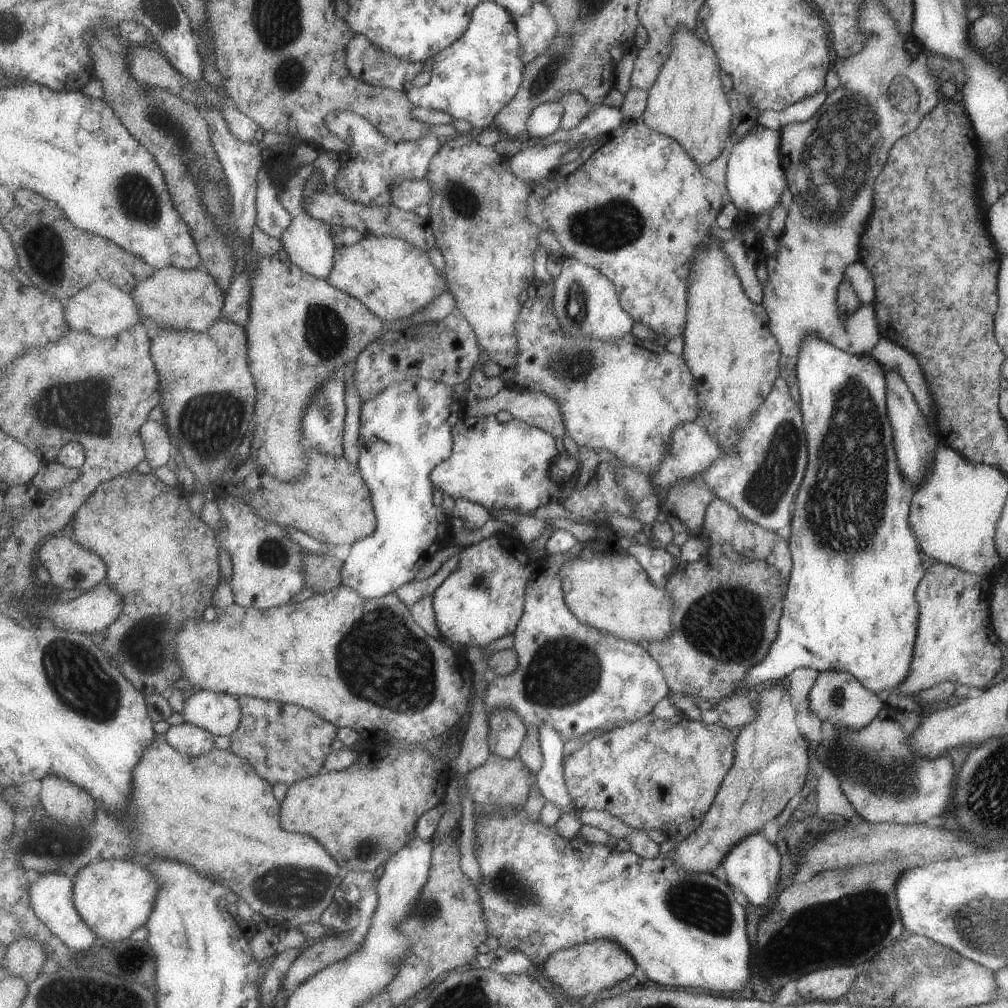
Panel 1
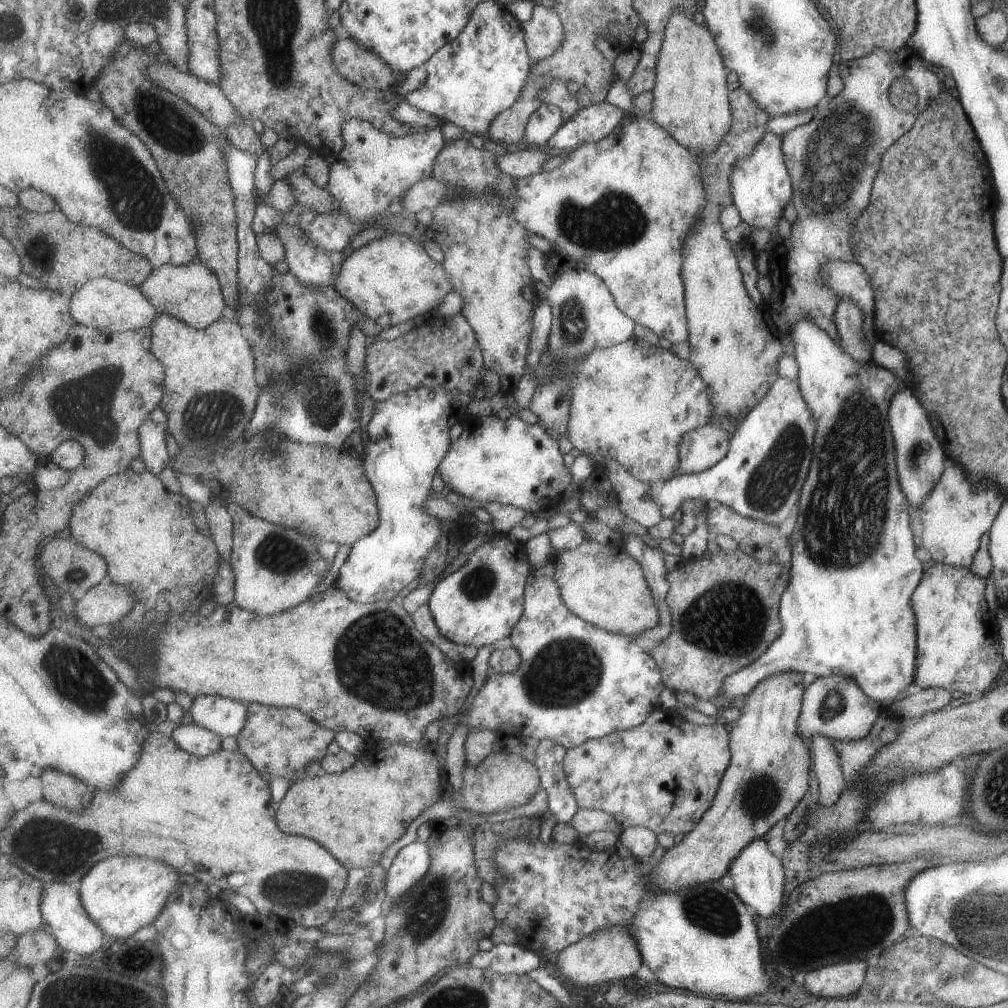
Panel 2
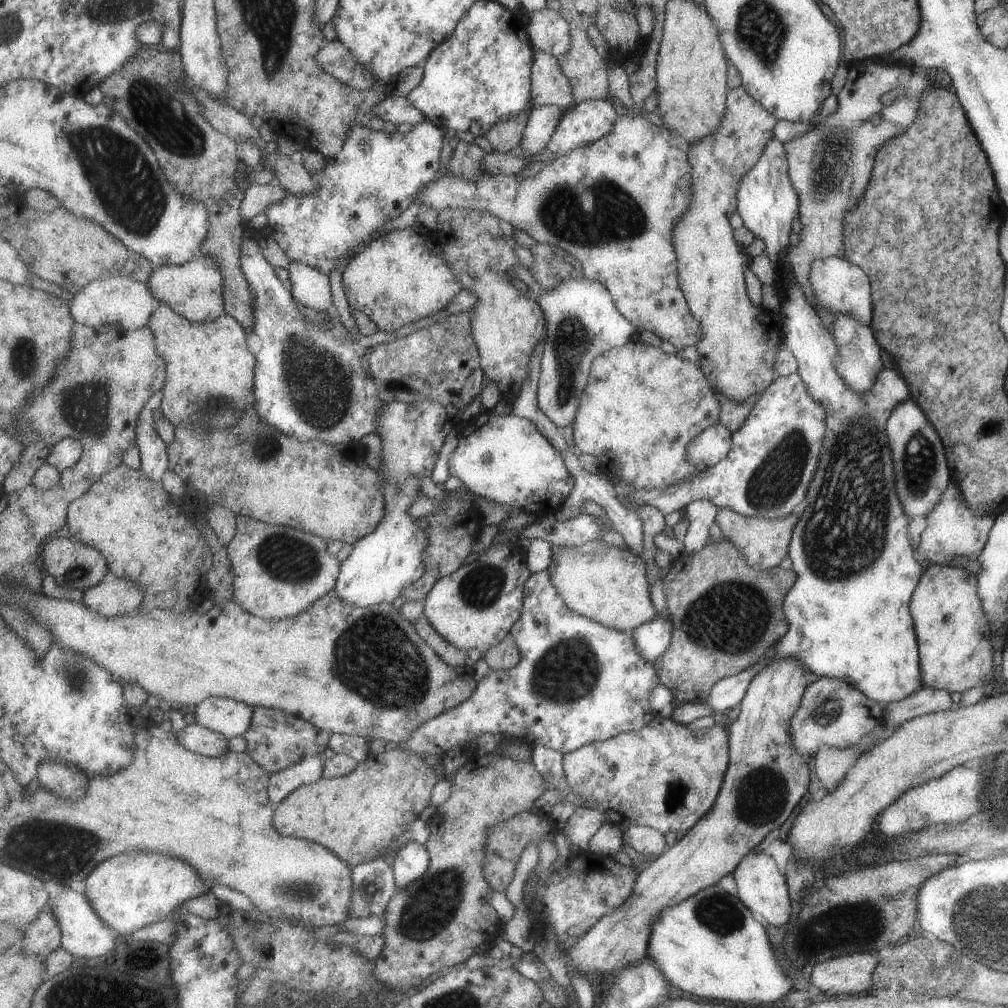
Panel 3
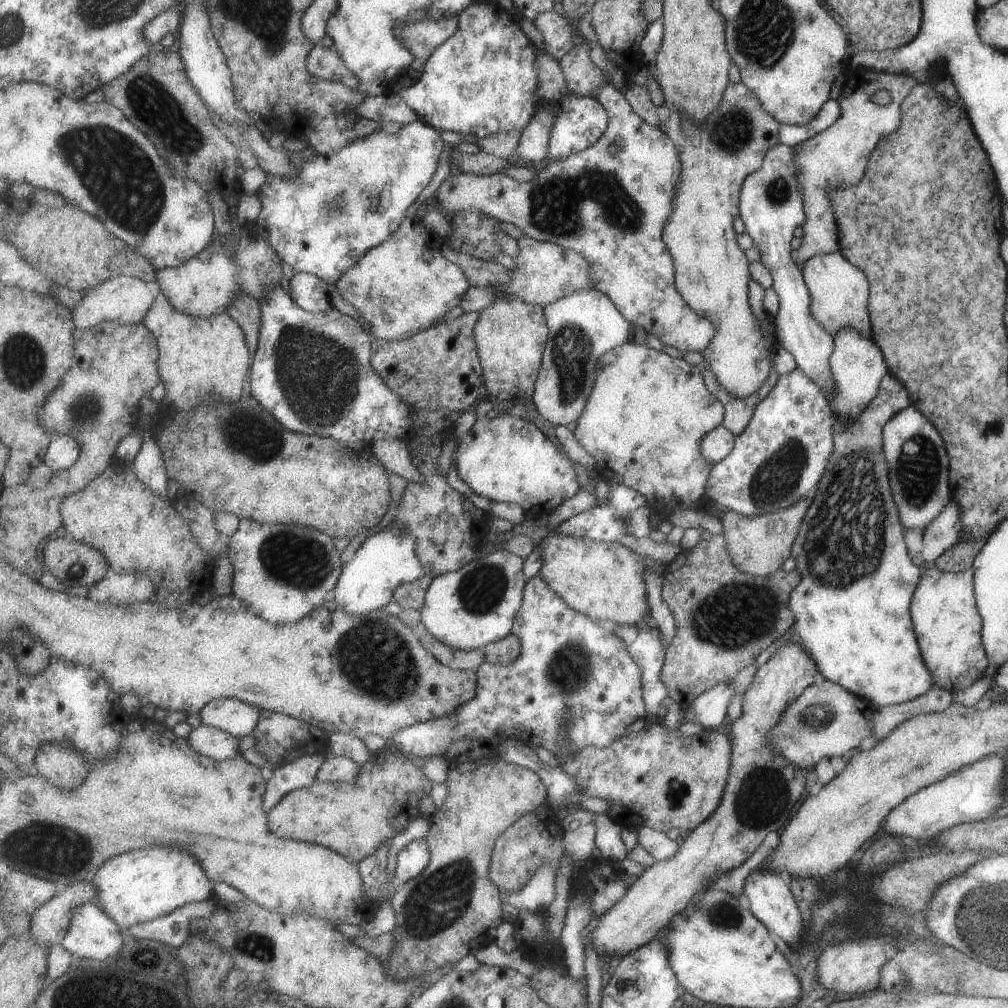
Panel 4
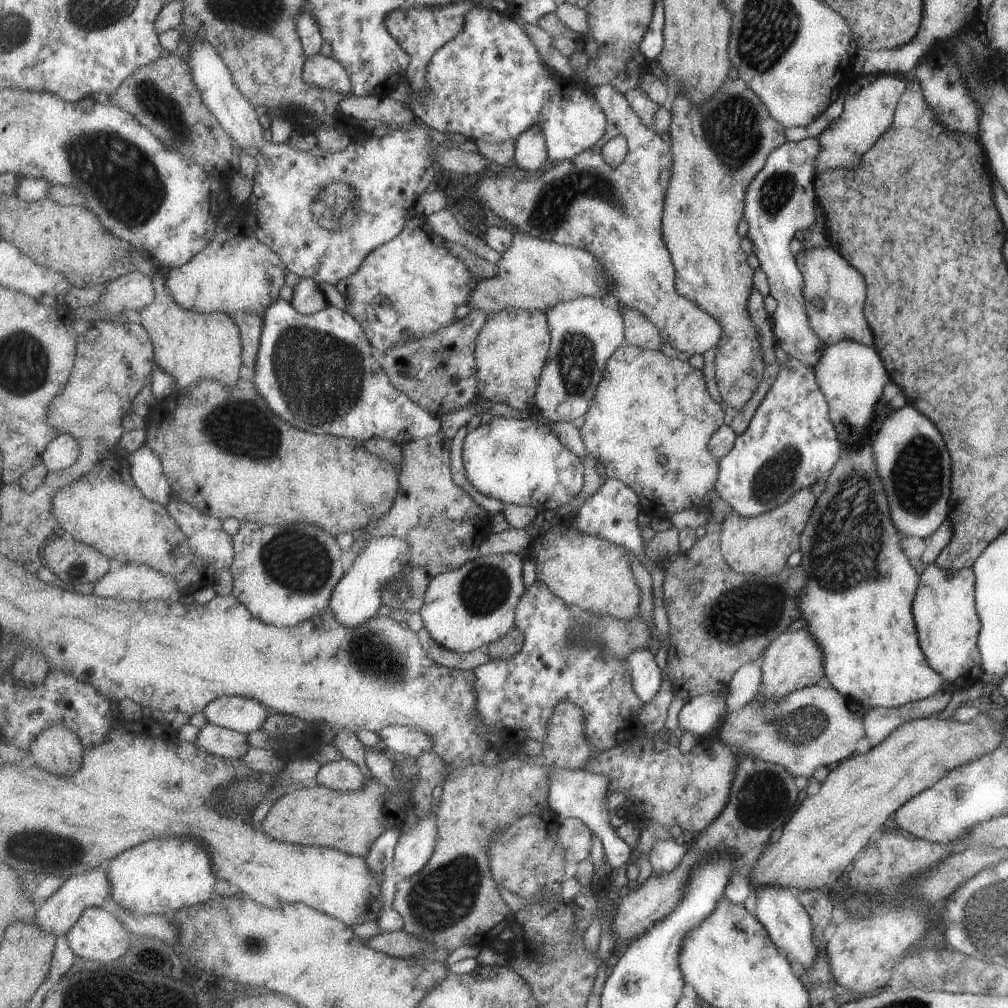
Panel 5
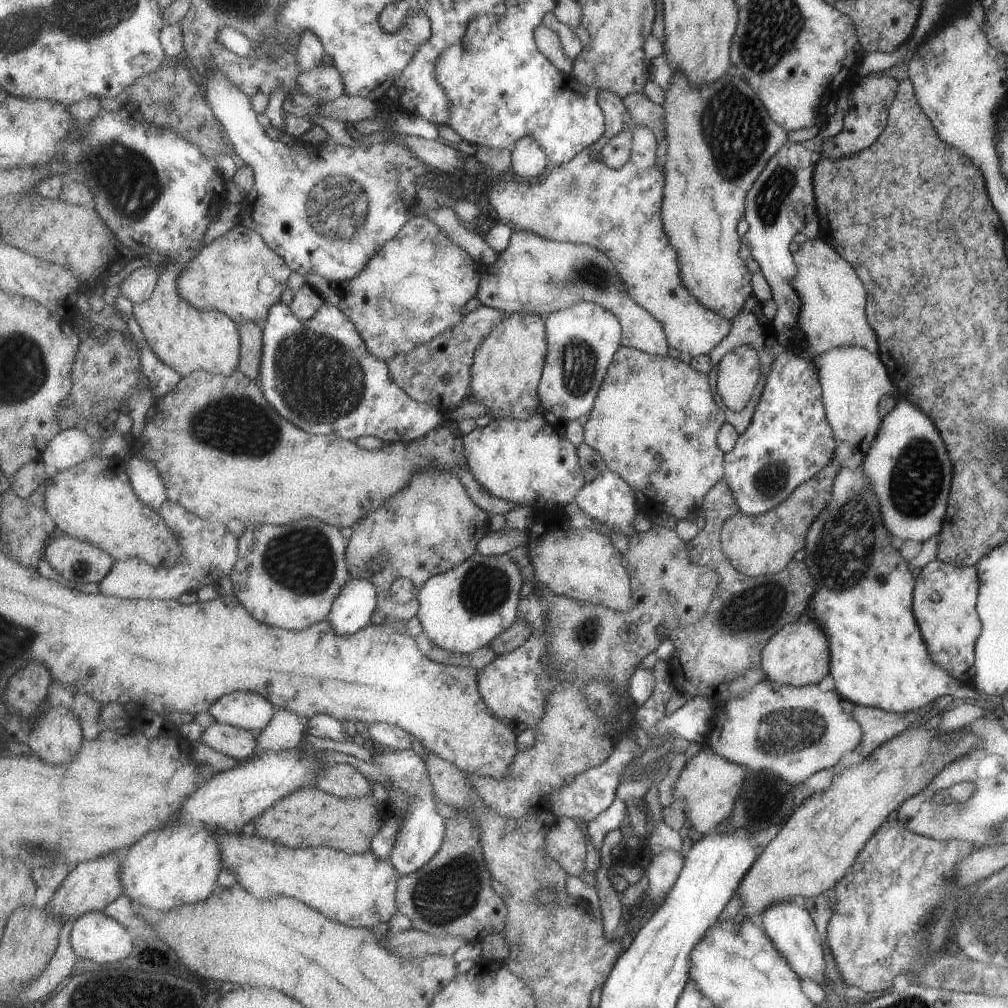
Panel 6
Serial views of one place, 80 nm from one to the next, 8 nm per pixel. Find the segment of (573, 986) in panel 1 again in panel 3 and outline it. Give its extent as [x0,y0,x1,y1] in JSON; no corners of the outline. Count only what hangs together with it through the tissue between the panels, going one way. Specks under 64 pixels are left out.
[567,659,815,978]

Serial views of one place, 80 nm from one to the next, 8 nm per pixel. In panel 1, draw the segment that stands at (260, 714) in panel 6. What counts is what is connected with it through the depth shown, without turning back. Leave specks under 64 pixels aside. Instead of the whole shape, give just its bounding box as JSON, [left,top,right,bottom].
[182,689,242,736]

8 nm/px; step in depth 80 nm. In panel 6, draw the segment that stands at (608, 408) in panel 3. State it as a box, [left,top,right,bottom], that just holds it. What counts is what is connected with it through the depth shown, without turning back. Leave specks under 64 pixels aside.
[583,347,727,521]

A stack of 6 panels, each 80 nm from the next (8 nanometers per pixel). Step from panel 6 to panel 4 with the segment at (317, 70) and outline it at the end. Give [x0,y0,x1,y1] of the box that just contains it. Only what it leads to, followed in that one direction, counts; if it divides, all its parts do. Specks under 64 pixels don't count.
[307,44,360,88]

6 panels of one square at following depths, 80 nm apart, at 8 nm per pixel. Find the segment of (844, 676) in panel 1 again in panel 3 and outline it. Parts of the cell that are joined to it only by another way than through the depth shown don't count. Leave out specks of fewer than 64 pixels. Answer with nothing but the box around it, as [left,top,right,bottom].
[788,677,882,756]

